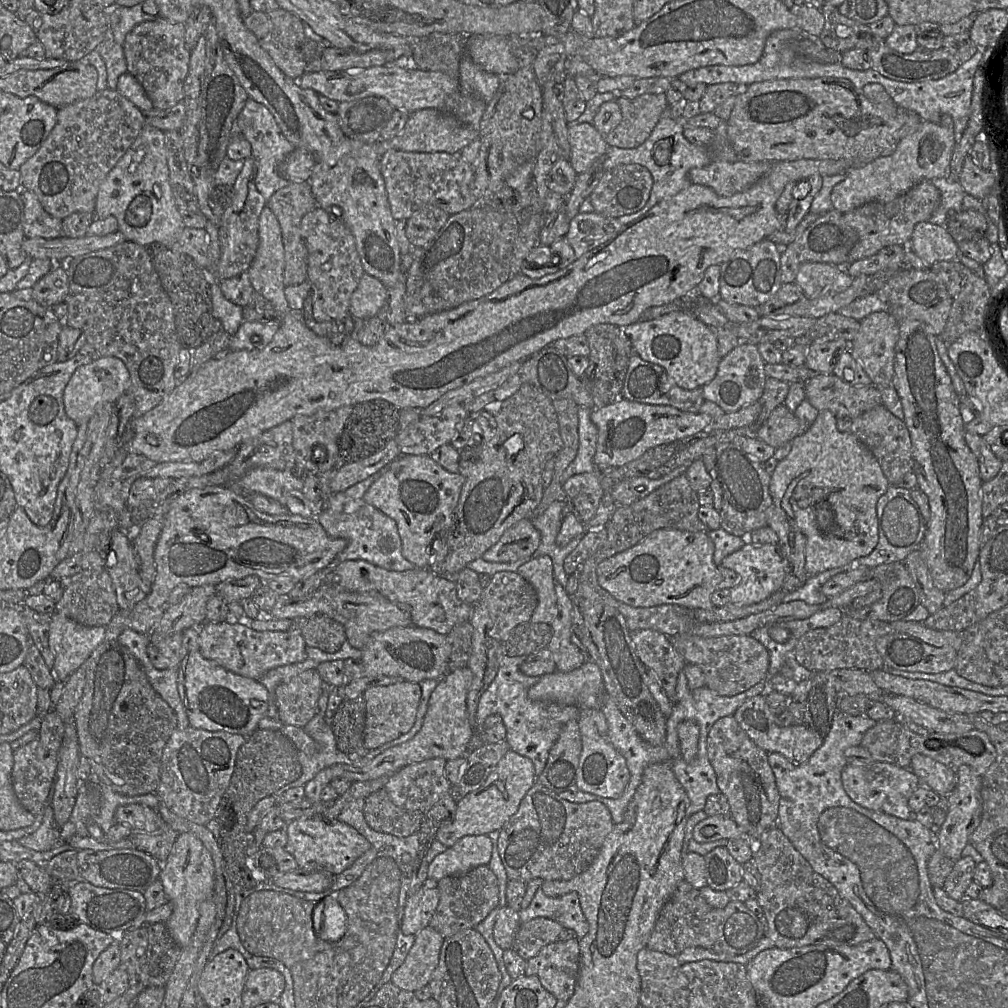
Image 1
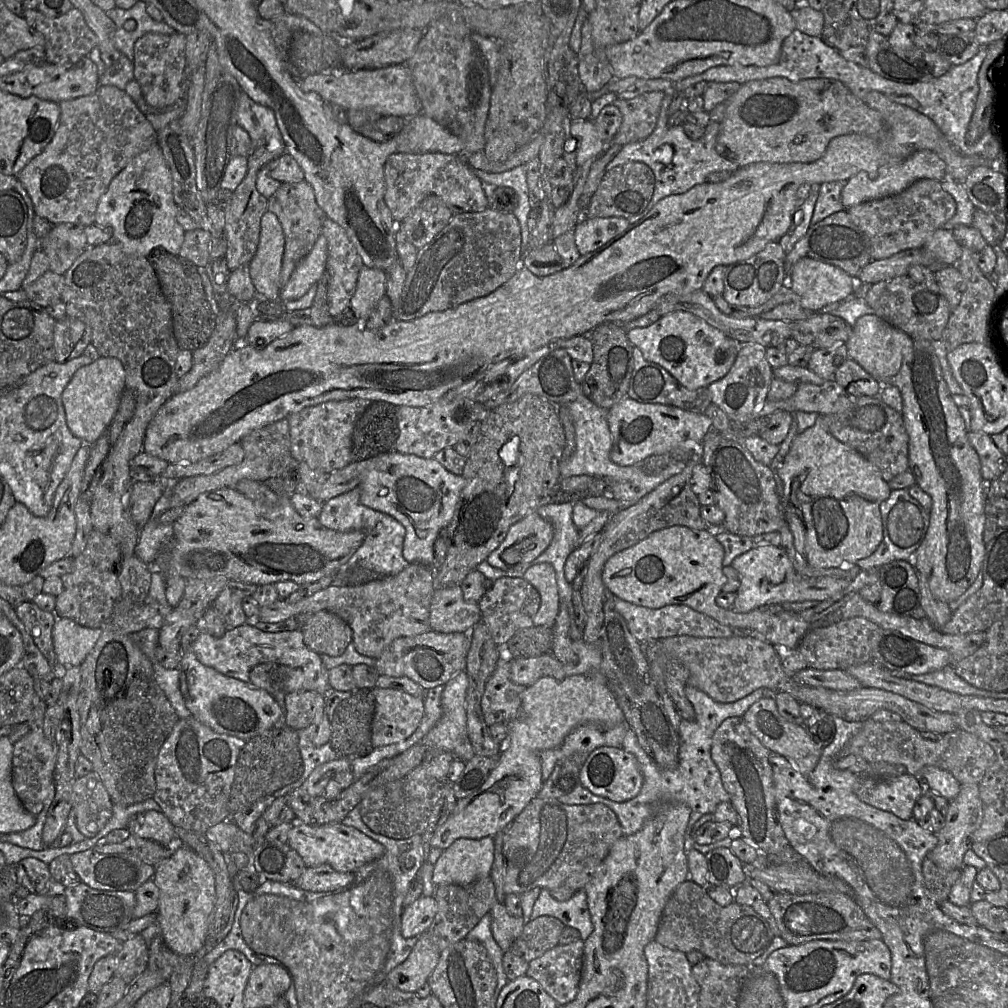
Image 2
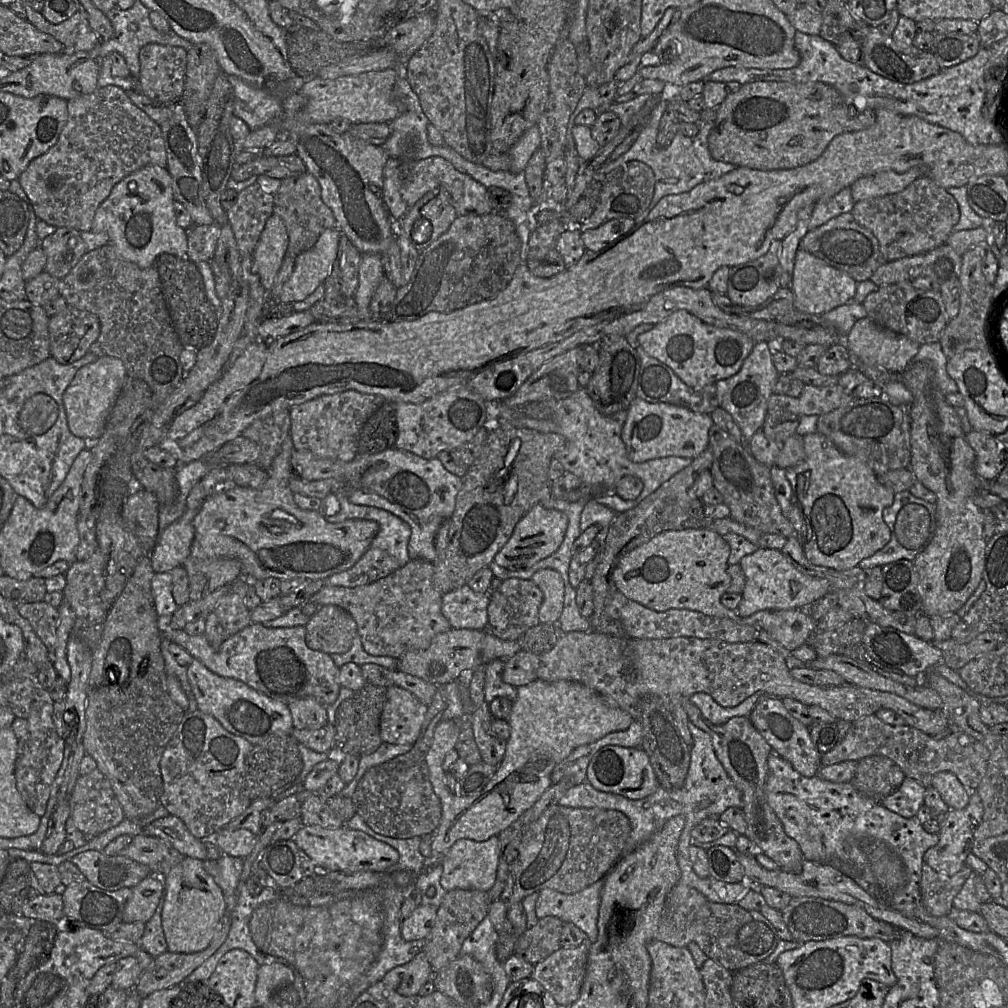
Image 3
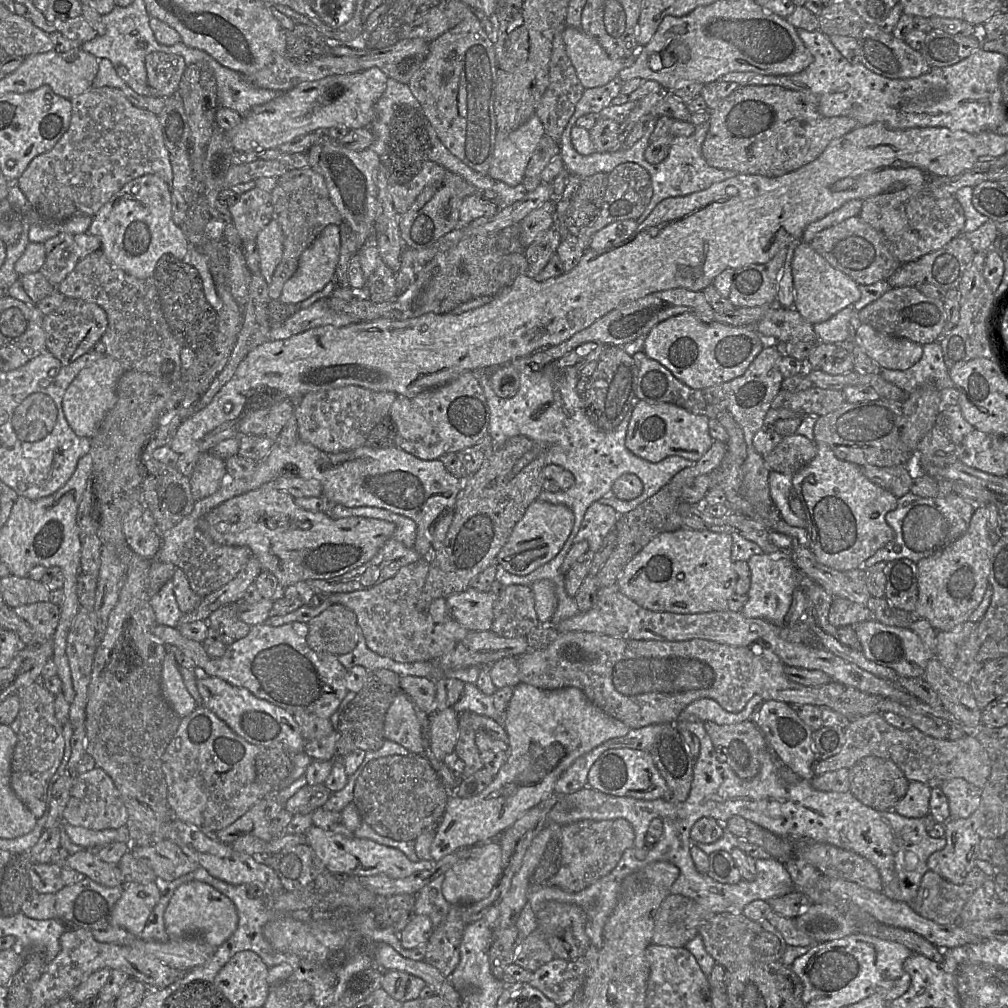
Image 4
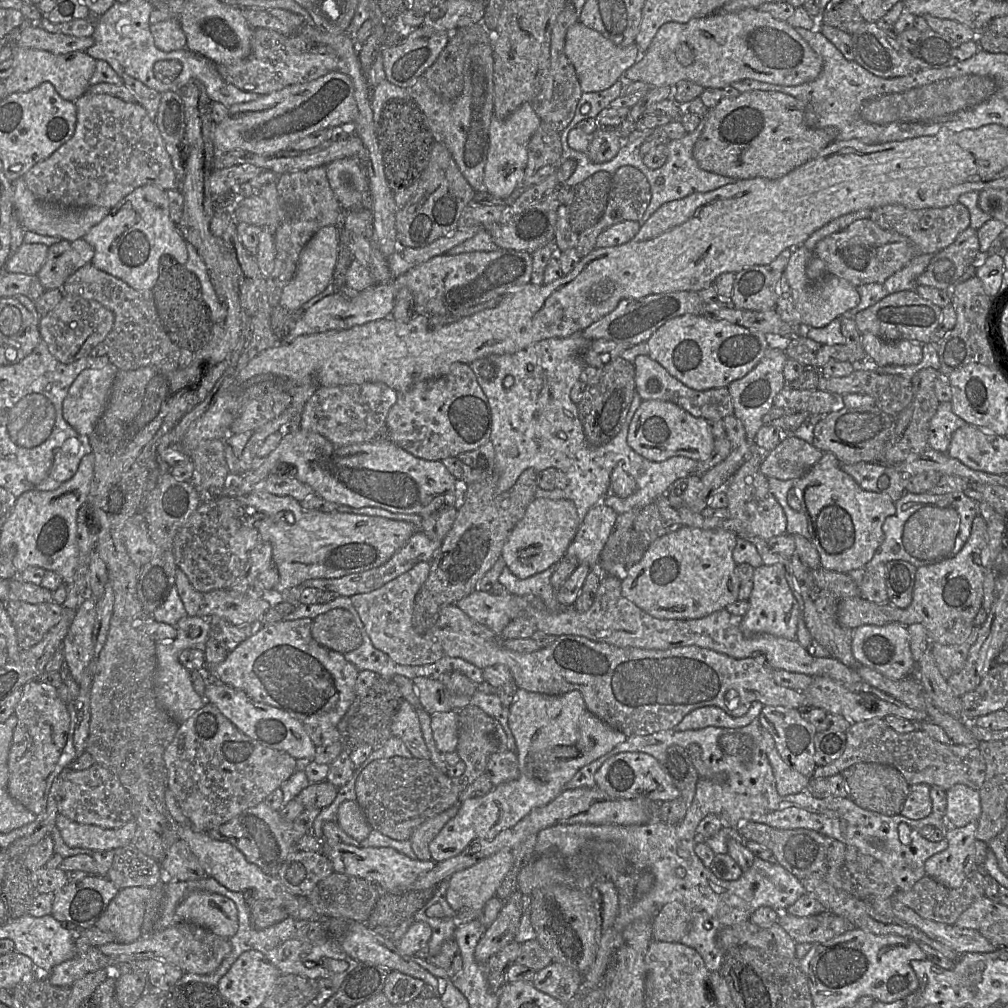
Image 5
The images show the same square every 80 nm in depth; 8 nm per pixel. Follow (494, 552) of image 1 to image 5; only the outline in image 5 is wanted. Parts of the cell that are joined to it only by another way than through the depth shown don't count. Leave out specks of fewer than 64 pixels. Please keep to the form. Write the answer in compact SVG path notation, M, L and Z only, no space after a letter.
M534 498L528 505L523 518L508 536L501 558L506 567L518 578L524 579L557 565L564 557L581 525L573 501Z

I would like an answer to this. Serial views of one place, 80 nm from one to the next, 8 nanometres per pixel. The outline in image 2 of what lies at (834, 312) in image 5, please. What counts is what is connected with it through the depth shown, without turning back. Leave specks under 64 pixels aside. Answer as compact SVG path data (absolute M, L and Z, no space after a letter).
M810 258L793 265L788 284L800 296L802 307L813 312L855 295L855 278L836 266Z

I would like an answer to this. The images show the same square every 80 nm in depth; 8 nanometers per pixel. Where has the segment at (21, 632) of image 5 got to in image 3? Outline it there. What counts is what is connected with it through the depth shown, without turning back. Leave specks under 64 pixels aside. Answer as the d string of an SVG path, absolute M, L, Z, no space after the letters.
M44 601L26 603L16 608L20 616L30 623L33 631L47 649L49 659L53 663L57 644L58 609Z

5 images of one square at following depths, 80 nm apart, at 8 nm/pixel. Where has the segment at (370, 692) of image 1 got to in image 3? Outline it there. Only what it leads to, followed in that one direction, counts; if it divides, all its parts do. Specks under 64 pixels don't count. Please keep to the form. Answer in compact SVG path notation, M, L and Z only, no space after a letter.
M389 686L380 717L380 737L383 743L413 745L421 732L428 706L409 691Z

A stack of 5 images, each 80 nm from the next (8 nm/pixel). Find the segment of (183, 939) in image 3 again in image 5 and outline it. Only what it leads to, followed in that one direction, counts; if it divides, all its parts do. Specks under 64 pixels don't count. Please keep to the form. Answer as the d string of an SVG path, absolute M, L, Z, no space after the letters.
M193 891L177 906L177 921L203 926L230 939L238 930L238 909L231 899L207 891Z

